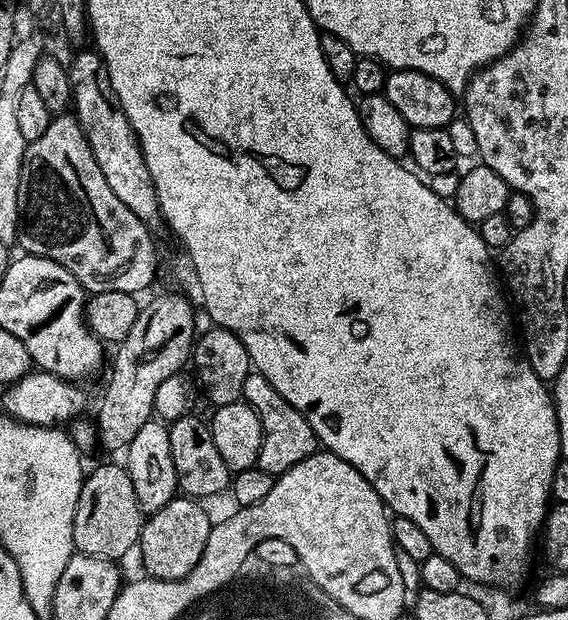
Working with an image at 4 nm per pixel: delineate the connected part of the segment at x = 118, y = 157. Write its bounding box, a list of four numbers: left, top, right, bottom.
[66,49,162,225]

